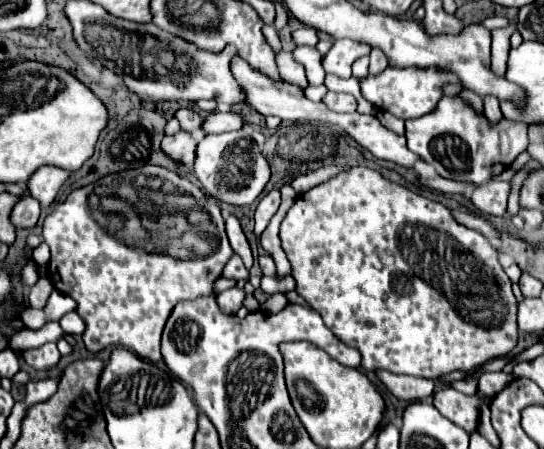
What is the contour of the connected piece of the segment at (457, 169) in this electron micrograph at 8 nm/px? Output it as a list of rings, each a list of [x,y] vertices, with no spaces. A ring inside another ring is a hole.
[[[441,98],[437,108],[421,118],[405,120],[407,148],[431,164],[439,176],[485,184],[493,176],[499,176],[513,160],[527,148],[527,124],[501,118],[497,124],[491,124],[483,114],[475,112],[463,98]]]

